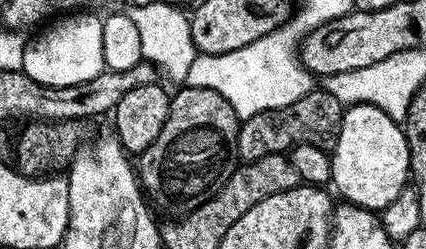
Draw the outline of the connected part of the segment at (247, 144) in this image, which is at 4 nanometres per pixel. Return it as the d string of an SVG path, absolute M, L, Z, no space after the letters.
M315 90L304 94L304 98L296 98L296 102L292 102L292 106L284 106L283 108L277 108L277 110L264 110L260 114L252 114L252 118L243 120L238 125L237 159L242 162L249 162L259 160L265 156L286 154L297 144L311 144L317 148L333 150L340 138L343 111L344 105L336 98L332 98L332 94L328 94L325 90Z

